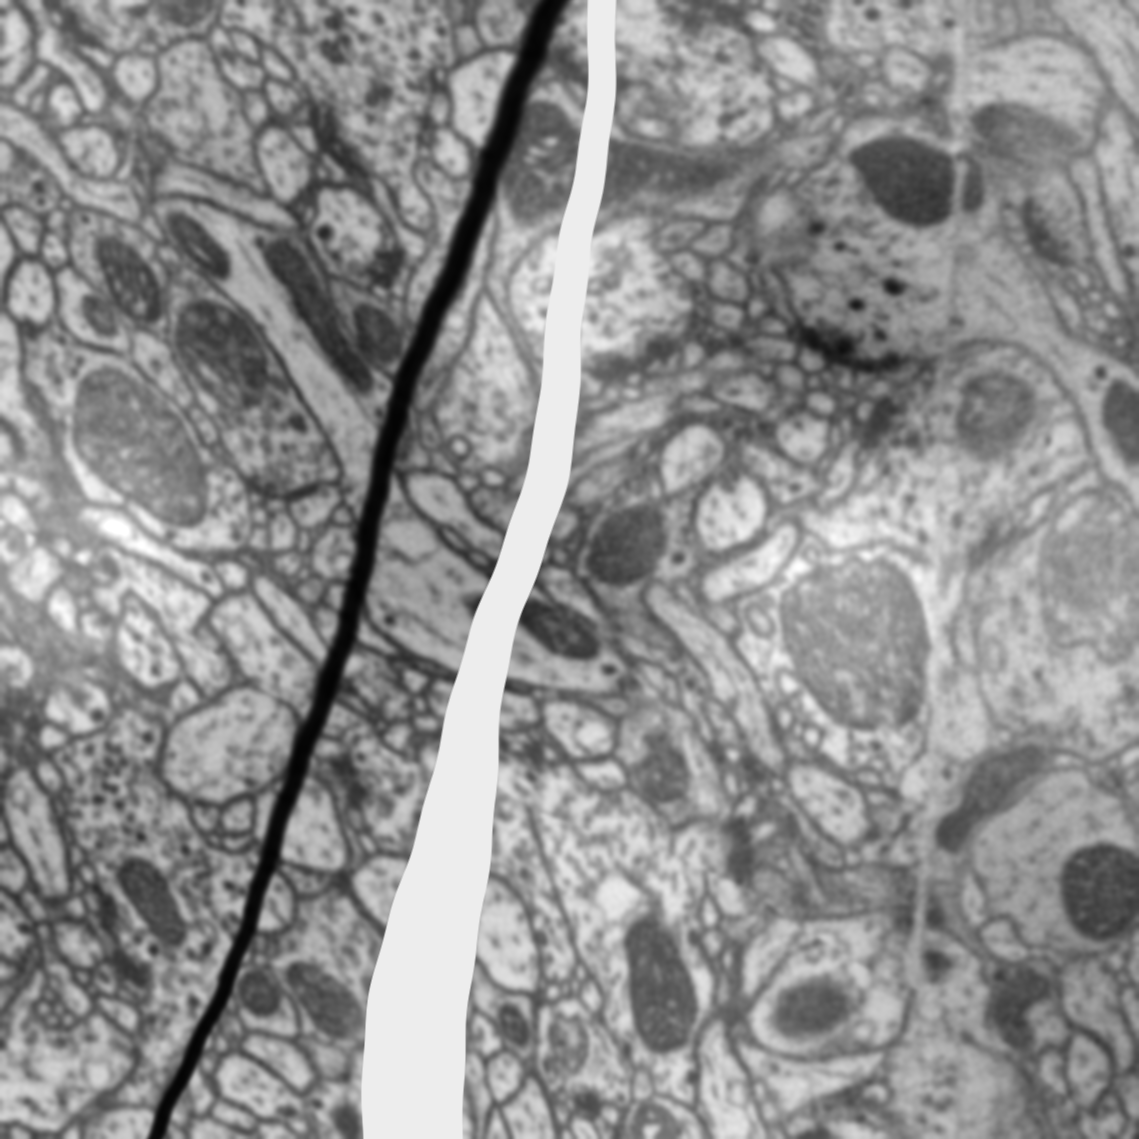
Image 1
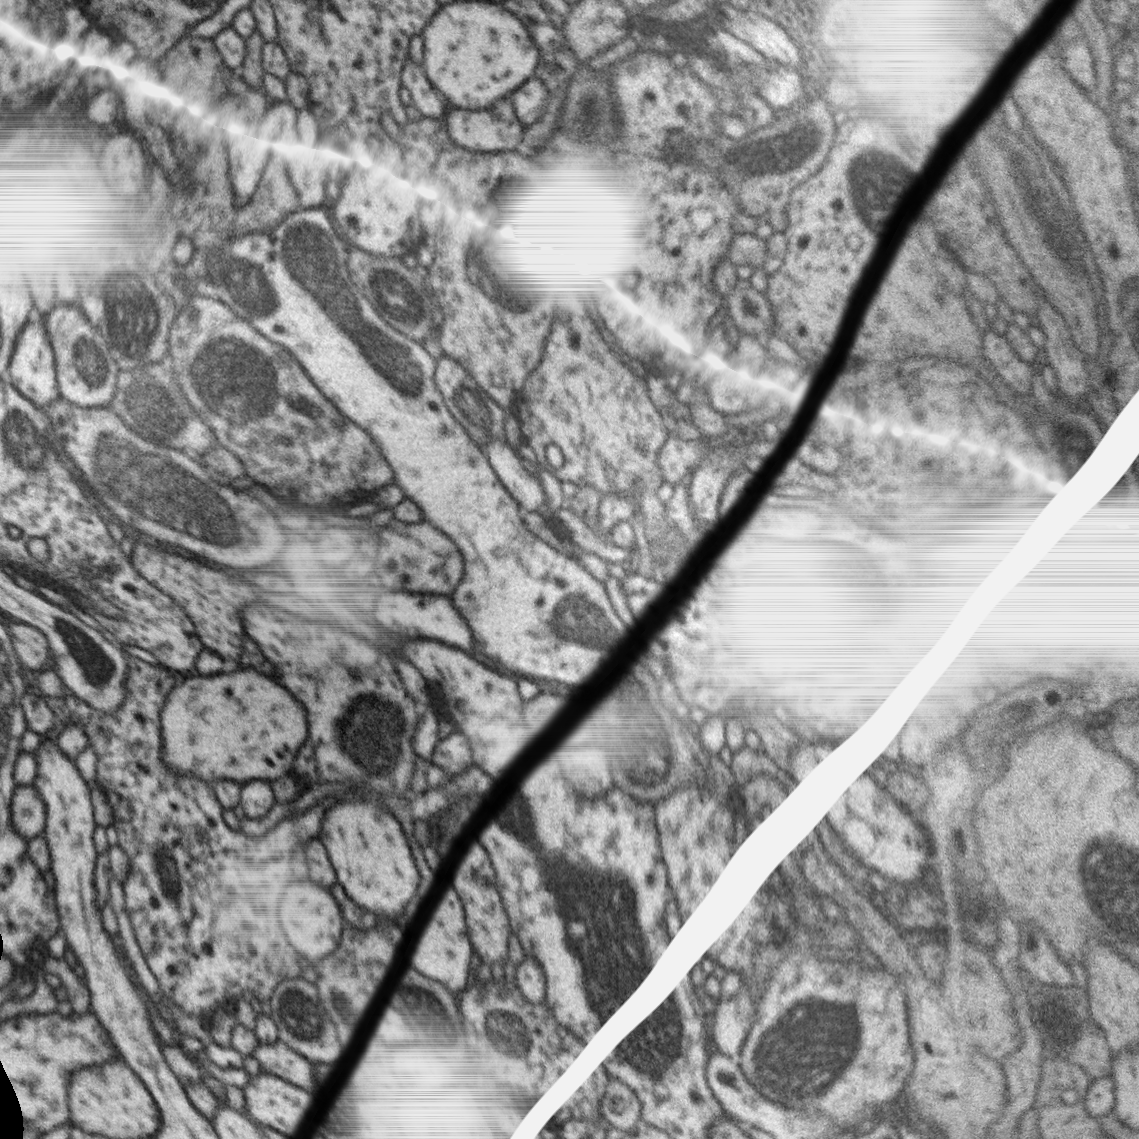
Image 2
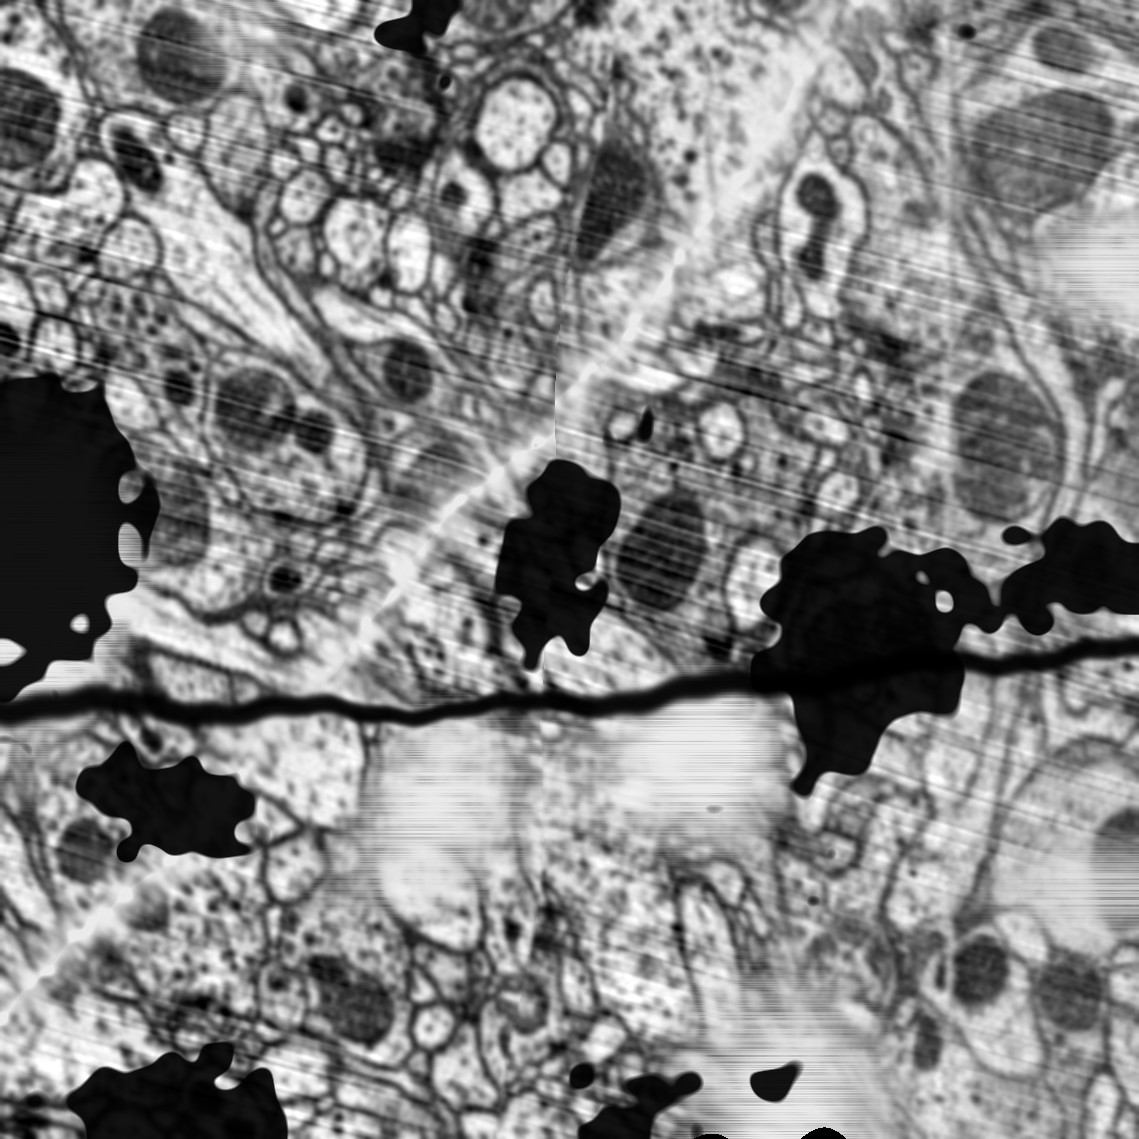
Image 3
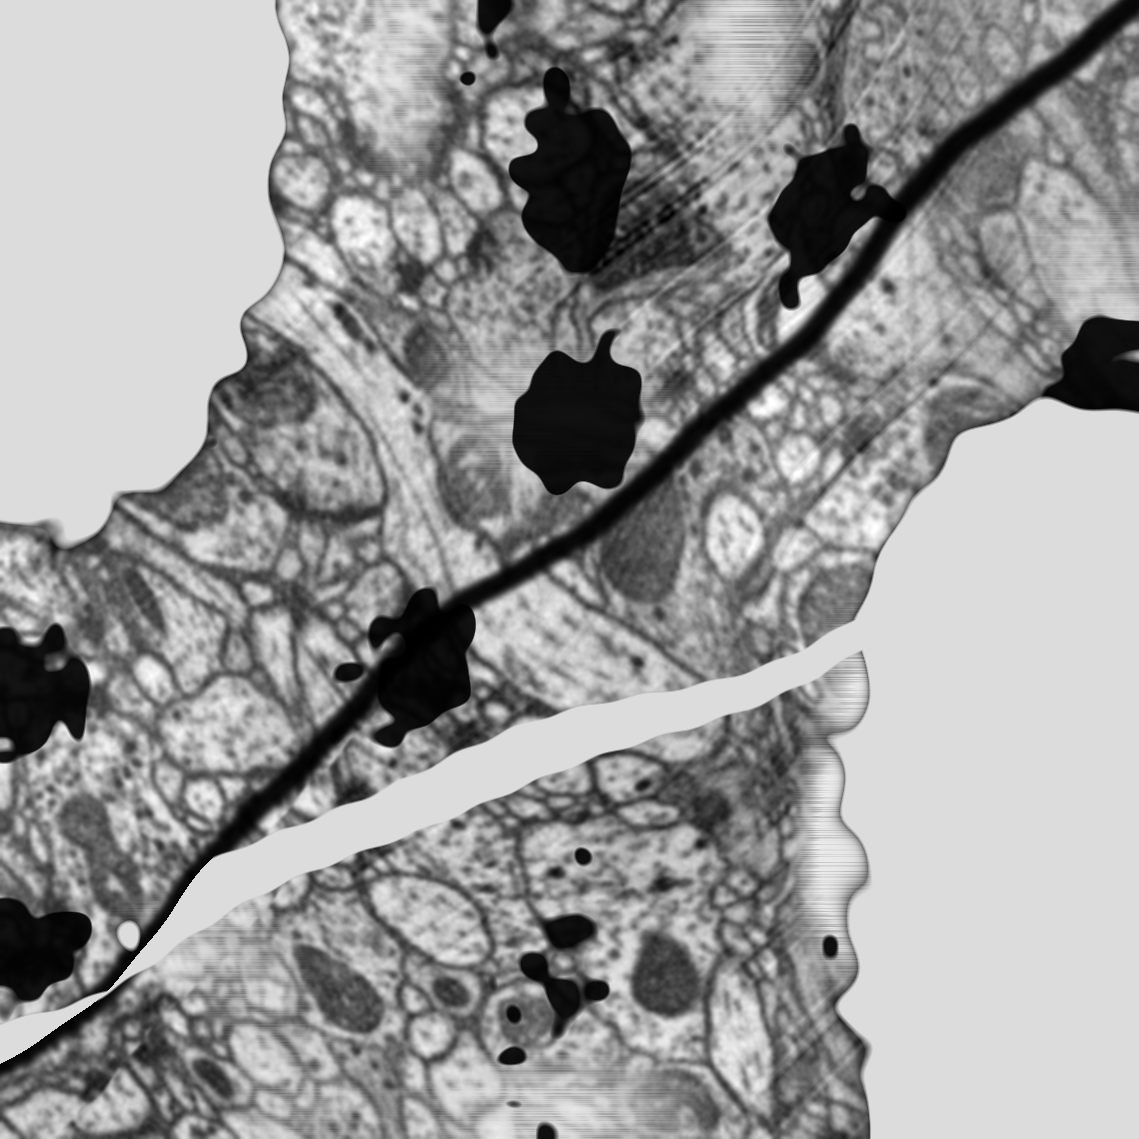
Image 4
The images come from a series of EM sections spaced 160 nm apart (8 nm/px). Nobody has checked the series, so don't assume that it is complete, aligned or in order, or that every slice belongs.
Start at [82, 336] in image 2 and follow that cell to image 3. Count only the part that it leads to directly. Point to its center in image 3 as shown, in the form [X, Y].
[126, 401]

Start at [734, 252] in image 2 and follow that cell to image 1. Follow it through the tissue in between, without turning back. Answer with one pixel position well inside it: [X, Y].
[715, 244]

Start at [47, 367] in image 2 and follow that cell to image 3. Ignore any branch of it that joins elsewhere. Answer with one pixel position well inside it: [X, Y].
[55, 348]

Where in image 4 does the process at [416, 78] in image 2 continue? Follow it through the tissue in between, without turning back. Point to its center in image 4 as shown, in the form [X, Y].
[476, 186]

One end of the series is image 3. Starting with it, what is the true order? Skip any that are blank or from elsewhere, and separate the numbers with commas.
3, 4, 1, 2

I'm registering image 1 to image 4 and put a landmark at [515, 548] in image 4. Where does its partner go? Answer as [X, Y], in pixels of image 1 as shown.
[429, 486]

